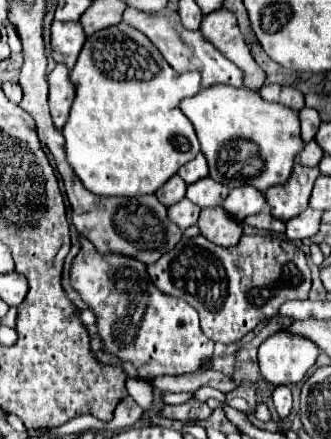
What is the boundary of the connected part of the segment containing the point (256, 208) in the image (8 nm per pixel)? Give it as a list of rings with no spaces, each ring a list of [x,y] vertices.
[[[237,186],[229,192],[223,206],[235,220],[241,222],[245,216],[261,212],[261,208],[265,206],[265,196],[253,186]]]

